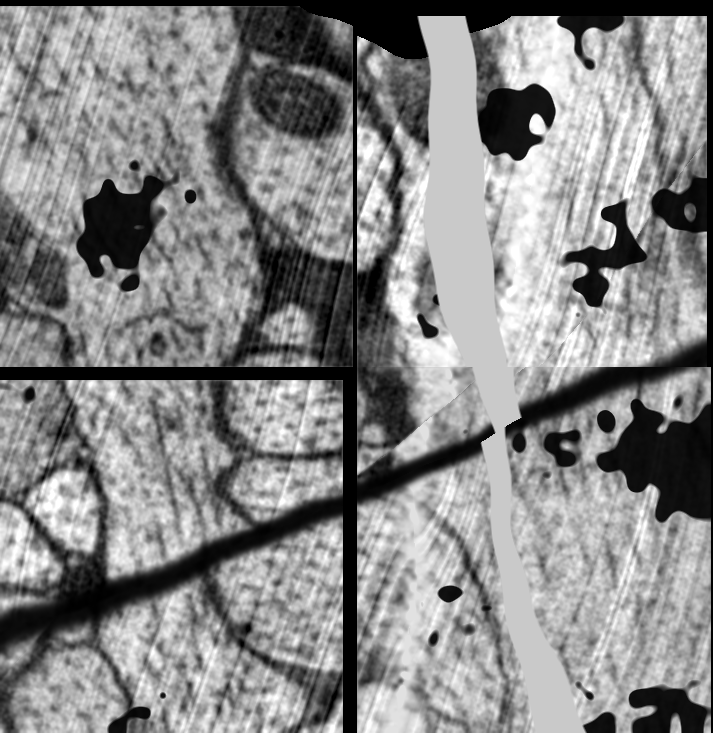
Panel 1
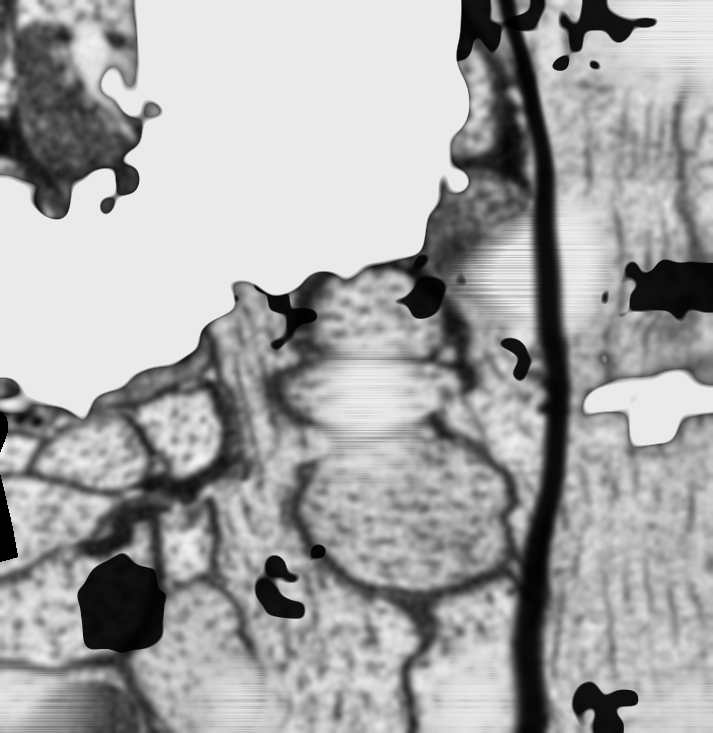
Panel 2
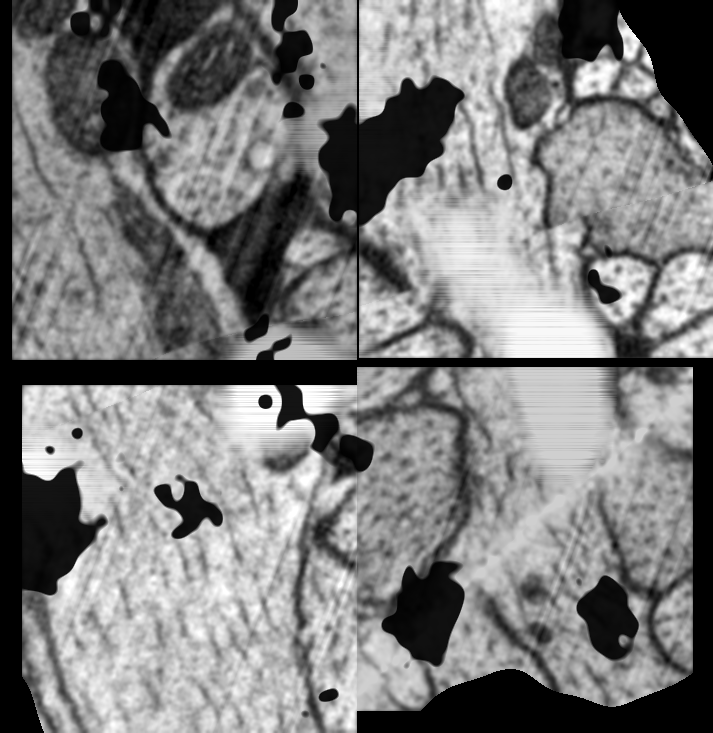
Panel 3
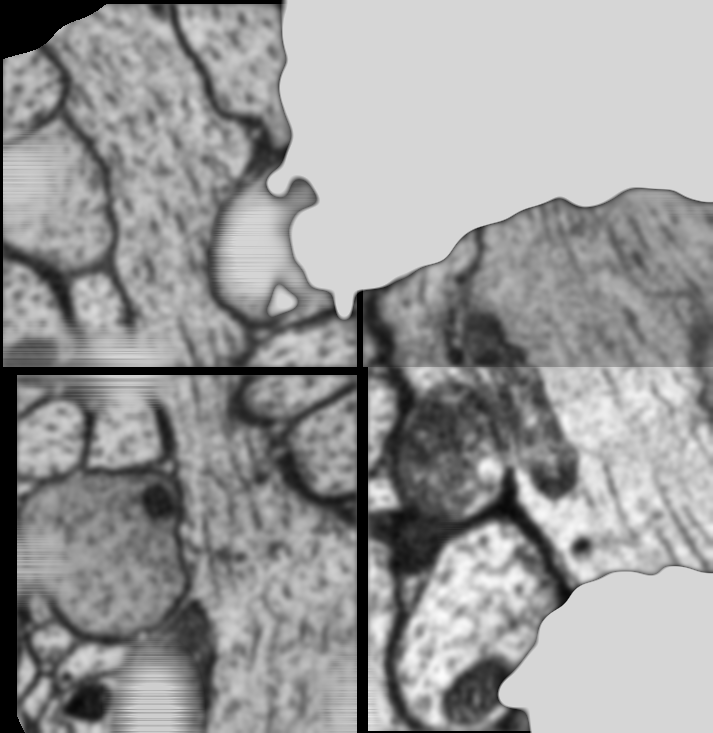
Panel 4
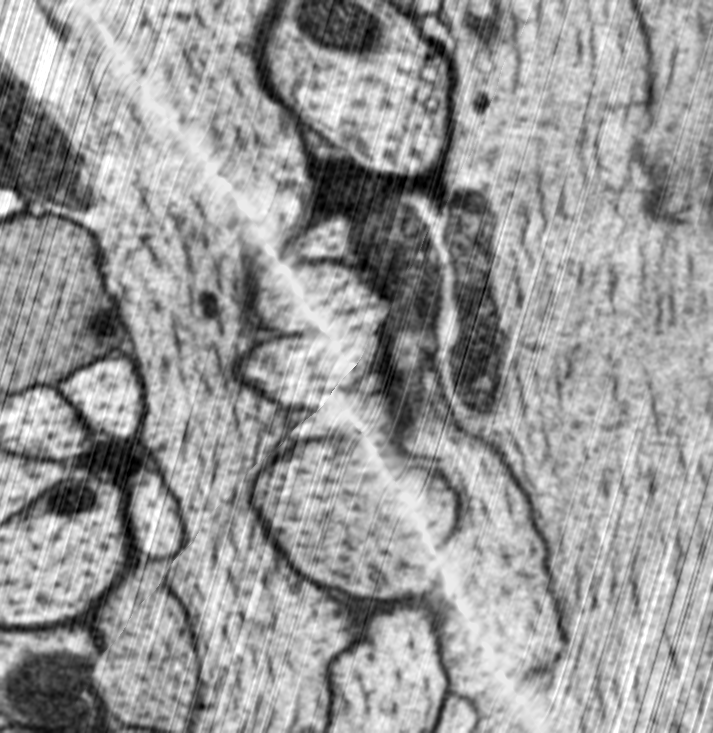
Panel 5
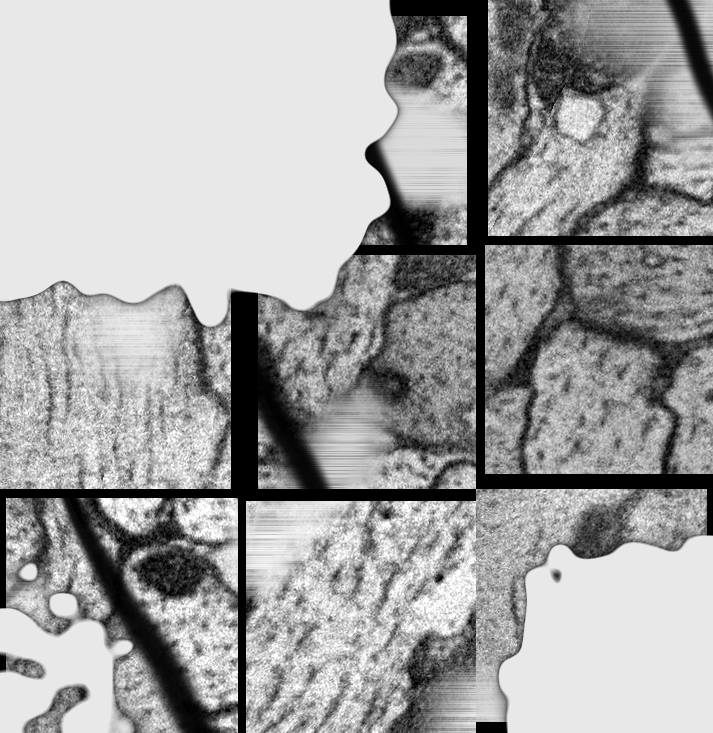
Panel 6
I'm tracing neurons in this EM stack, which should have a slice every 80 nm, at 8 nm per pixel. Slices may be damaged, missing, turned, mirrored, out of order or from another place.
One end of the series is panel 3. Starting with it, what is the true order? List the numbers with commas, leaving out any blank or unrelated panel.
3, 1, 5, 4, 2, 6

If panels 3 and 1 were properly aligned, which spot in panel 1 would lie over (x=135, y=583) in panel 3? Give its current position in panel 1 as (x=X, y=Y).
(x=650, y=500)

